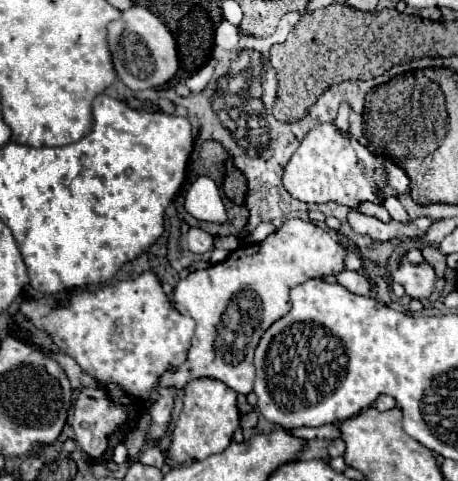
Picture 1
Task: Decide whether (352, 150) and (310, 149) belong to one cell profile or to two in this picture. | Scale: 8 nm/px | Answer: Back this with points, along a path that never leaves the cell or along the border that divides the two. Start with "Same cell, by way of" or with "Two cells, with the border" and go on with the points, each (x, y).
Same cell, by way of (329, 157)

